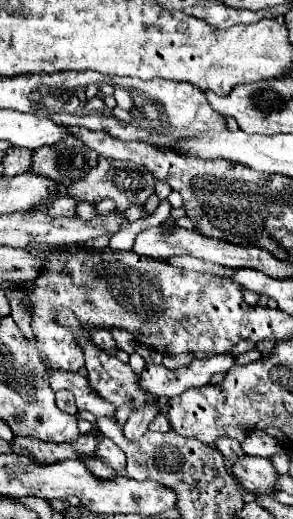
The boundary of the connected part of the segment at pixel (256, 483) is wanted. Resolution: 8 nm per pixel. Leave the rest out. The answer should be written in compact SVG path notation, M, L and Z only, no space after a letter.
M244 455L240 461L230 465L230 471L246 491L260 491L268 495L276 489L276 469L264 457Z

